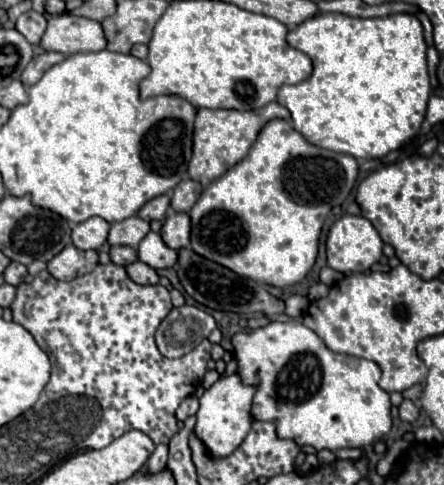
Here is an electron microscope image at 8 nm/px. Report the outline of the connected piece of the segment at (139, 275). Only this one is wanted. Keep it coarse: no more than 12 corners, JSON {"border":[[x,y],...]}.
{"border":[[136,260],[126,266],[136,284],[158,284],[158,274]]}

